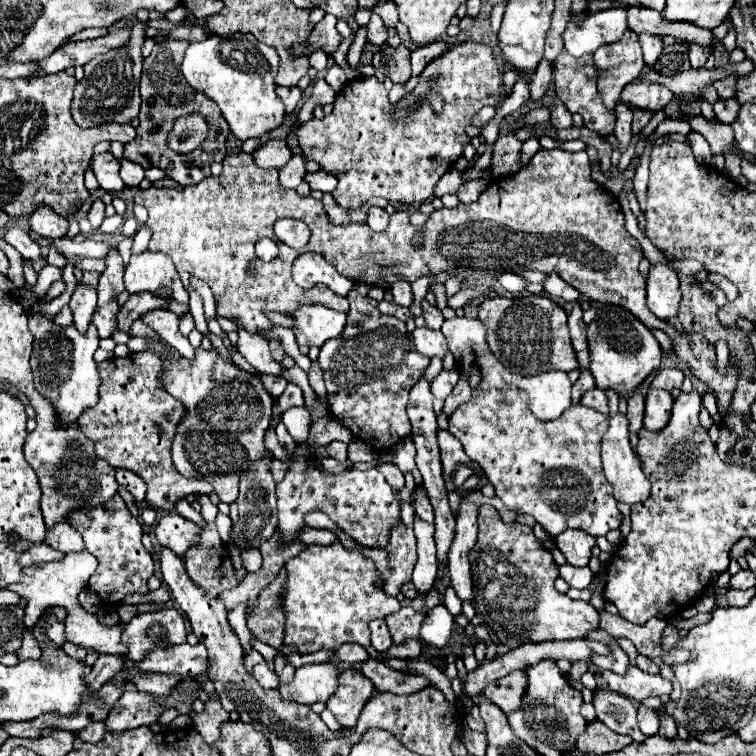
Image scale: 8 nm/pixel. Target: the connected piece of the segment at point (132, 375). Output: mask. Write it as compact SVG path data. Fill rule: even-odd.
M130 353L124 359L112 357L98 363L100 399L96 407L84 411L78 427L94 443L96 455L114 469L124 467L142 475L148 485L146 503L154 509L174 511L176 501L186 495L212 493L214 487L204 479L186 479L172 465L170 447L176 427L184 417L182 401L174 399L162 385L160 373L164 371L162 359L152 353Z

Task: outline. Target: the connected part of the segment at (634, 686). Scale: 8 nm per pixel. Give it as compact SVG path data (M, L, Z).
M630 667L628 675L616 675L616 673L602 671L602 677L614 693L620 693L634 701L644 701L652 695L664 697L672 693L672 683L668 679L664 679L662 675L644 673L638 667Z

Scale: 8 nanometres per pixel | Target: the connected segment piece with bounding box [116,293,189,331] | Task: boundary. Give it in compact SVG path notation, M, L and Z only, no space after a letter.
M136 293L130 295L130 299L120 307L116 315L116 327L120 331L130 331L130 325L140 319L142 313L152 309L168 309L178 317L189 312L187 305L176 302L172 297L156 297L154 293Z

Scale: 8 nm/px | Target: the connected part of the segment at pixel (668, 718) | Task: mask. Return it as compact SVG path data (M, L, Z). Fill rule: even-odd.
M664 707L658 709L658 715L660 715L660 731L658 733L668 737L668 739L676 737L676 721L674 721L674 717L670 713L666 713Z

